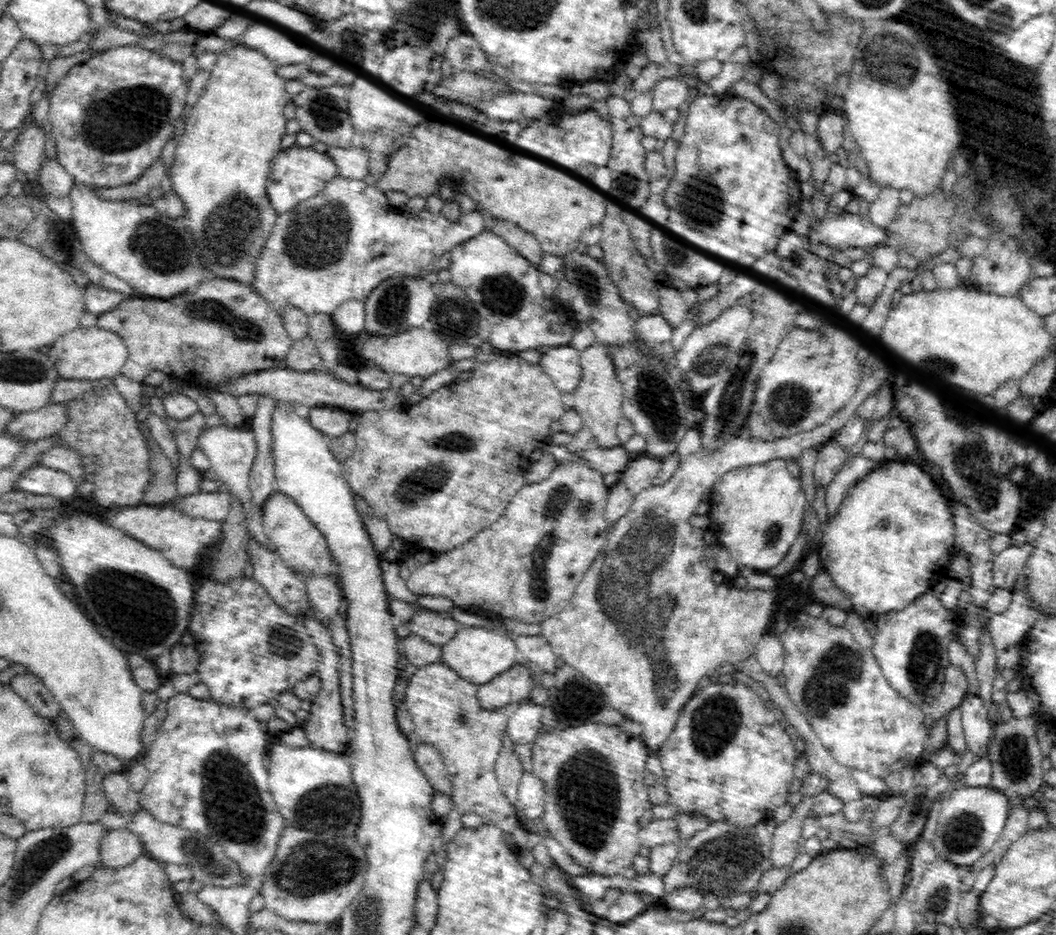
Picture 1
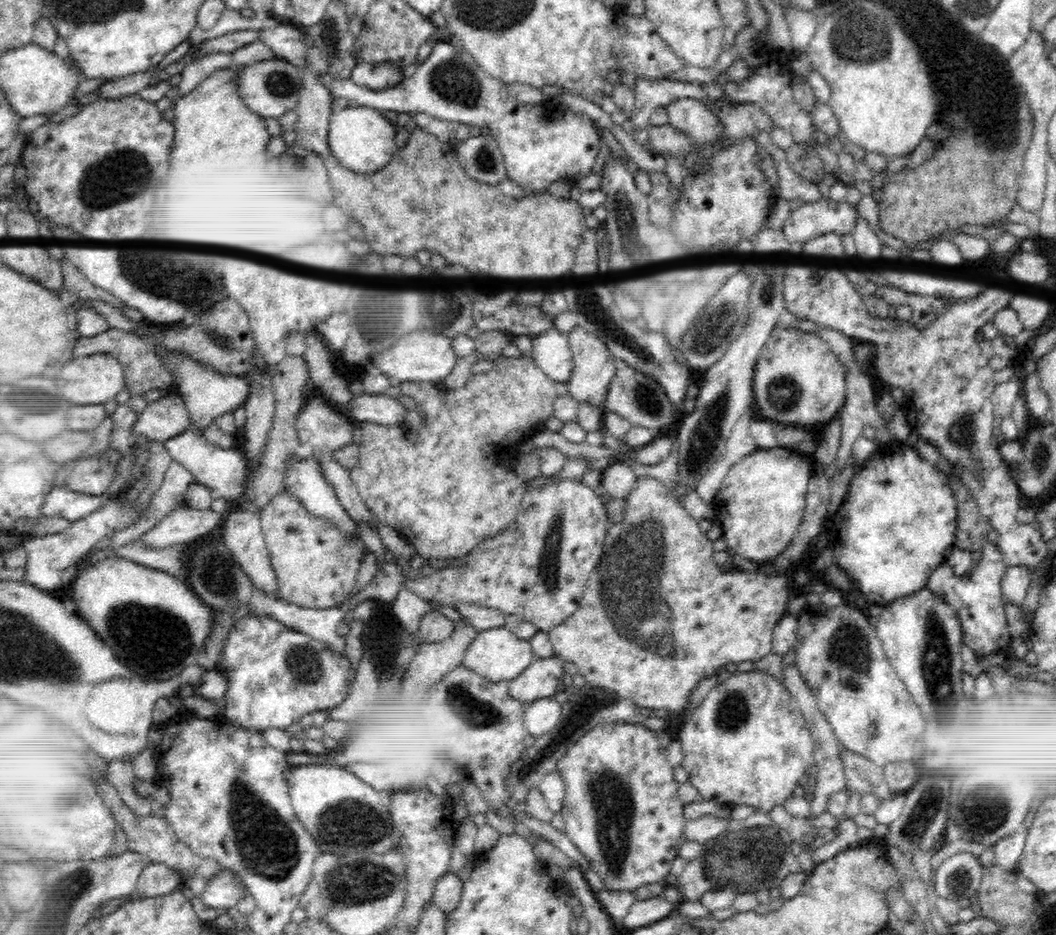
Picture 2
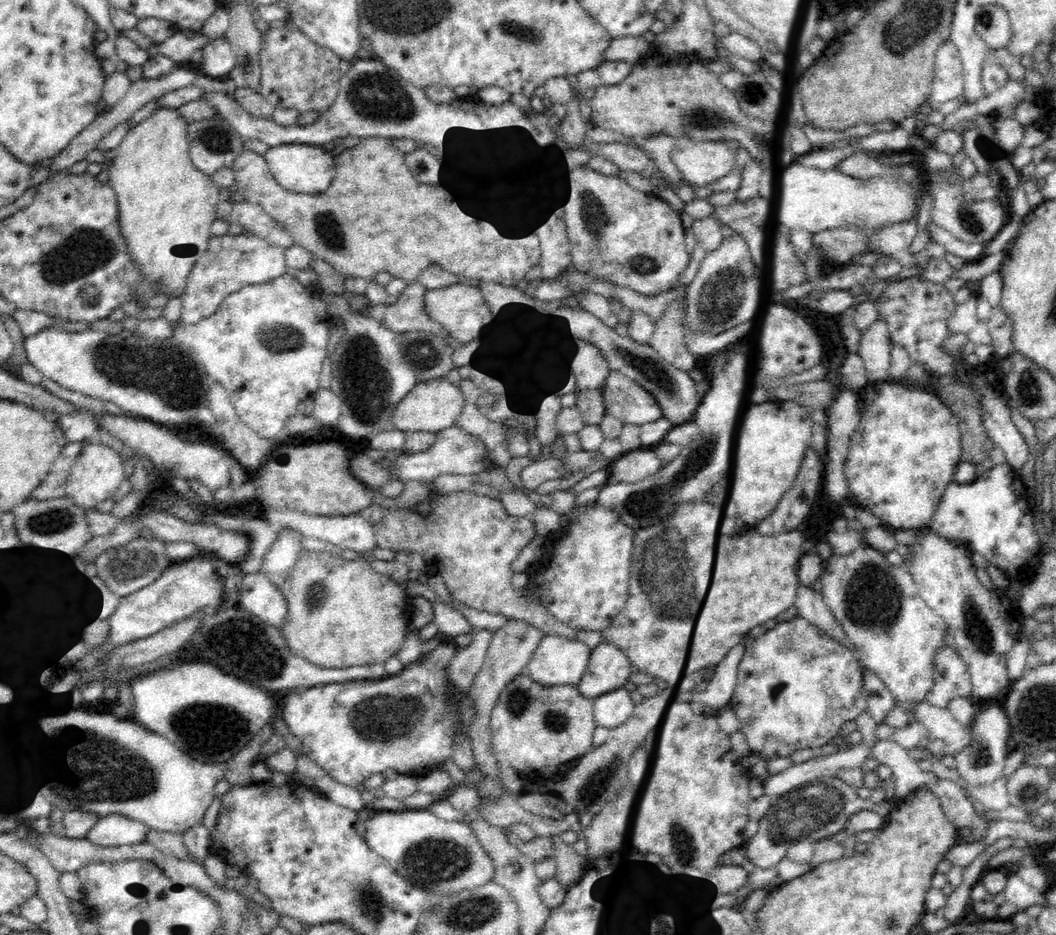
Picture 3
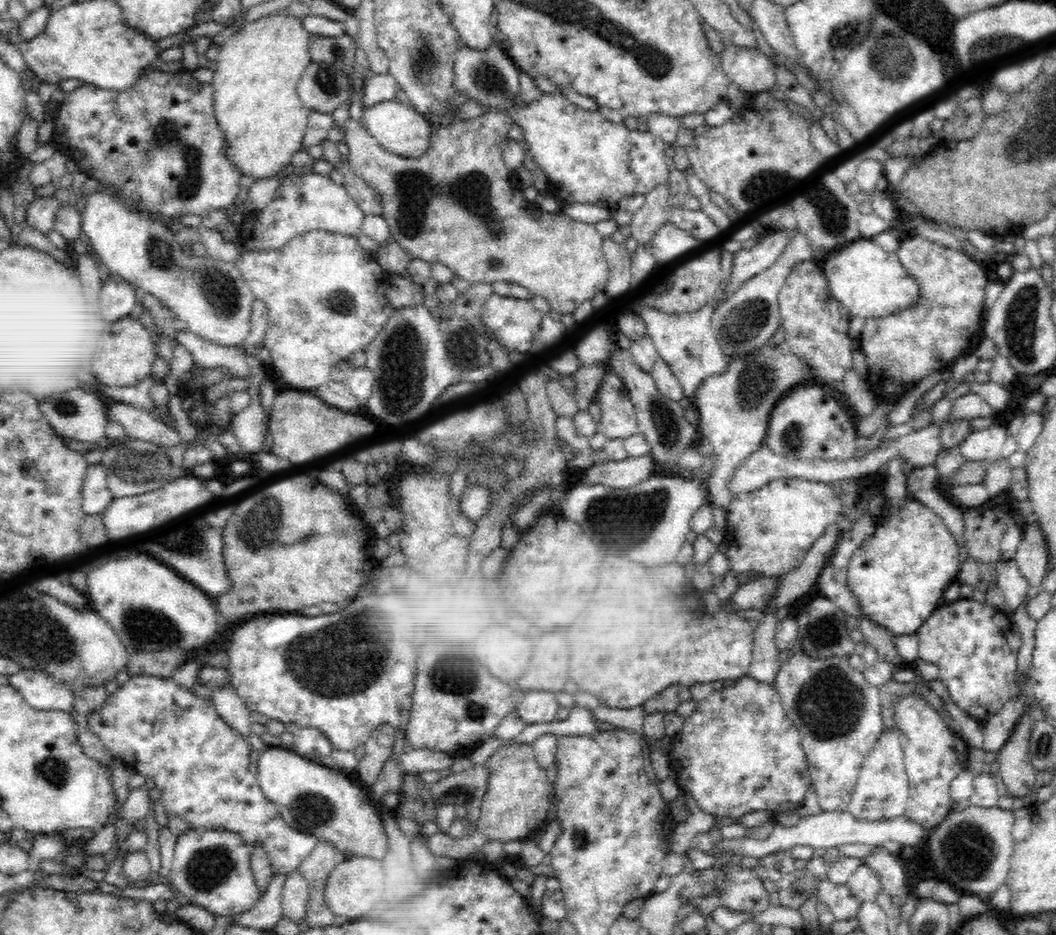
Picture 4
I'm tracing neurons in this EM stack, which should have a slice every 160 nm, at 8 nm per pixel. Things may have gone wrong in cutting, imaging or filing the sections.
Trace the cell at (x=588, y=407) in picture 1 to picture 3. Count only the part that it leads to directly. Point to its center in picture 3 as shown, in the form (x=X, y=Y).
(x=589, y=366)

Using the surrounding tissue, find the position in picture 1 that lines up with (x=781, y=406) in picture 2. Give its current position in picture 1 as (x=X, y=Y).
(x=791, y=421)

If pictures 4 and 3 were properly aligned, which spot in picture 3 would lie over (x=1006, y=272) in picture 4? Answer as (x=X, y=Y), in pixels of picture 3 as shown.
(x=929, y=155)

